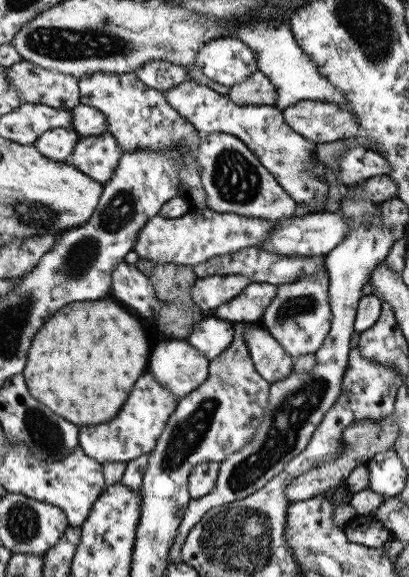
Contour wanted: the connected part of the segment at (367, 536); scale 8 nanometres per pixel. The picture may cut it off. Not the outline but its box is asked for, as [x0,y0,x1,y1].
[343,515,392,548]

